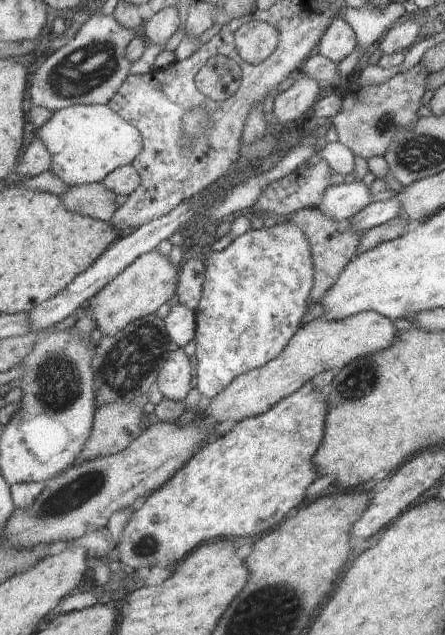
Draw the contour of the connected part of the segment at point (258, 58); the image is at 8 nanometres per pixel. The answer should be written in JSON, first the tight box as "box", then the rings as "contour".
{"box":[235,20,279,65],"contour":[[[256,20],[240,27],[235,35],[239,54],[252,65],[262,64],[279,43],[279,31]]]}

